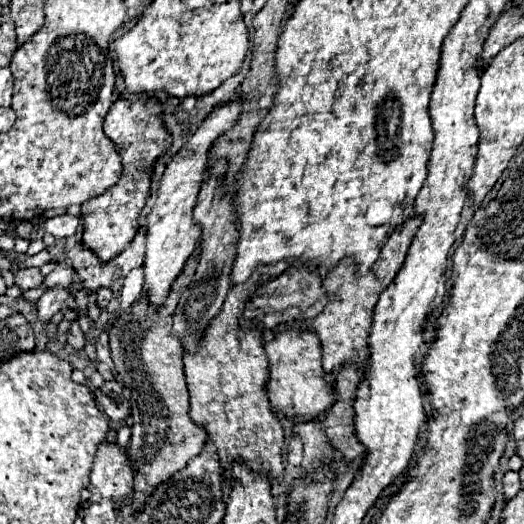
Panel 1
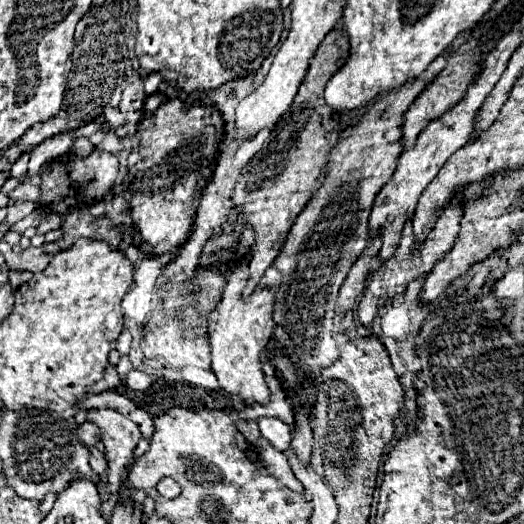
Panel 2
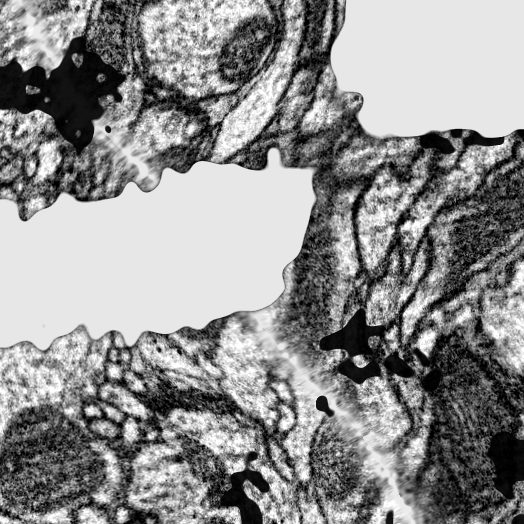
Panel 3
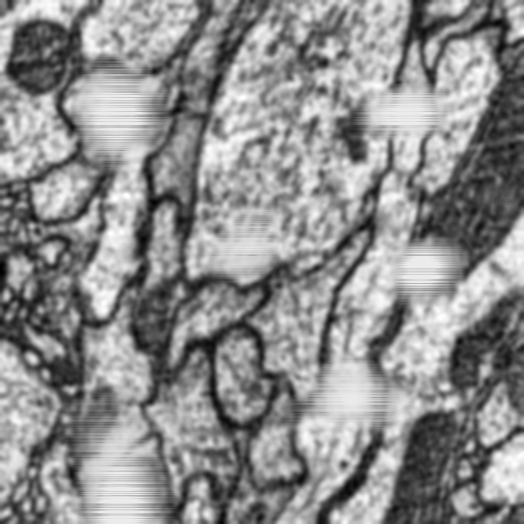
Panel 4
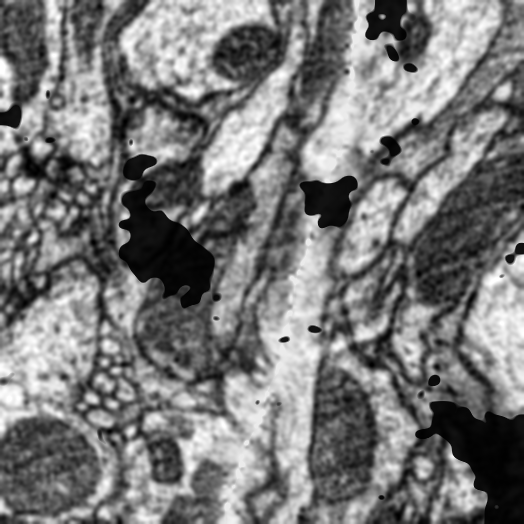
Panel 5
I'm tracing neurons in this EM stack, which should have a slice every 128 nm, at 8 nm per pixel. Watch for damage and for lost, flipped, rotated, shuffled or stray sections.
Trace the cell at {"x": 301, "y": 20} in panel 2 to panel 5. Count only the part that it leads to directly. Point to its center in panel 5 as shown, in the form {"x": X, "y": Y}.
{"x": 236, "y": 149}

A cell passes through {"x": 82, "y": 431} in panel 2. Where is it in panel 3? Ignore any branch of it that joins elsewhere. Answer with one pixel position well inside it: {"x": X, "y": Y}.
{"x": 105, "y": 428}

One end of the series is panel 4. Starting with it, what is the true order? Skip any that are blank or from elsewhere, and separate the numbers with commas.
4, 1, 5, 3, 2

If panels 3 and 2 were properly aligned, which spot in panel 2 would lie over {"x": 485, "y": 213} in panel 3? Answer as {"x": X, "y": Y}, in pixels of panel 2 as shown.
{"x": 490, "y": 214}

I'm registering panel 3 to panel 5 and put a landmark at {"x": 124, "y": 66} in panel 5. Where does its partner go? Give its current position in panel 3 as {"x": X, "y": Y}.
{"x": 141, "y": 56}

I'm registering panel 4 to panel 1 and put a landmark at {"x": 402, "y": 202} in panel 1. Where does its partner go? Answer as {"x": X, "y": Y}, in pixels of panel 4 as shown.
{"x": 372, "y": 187}

